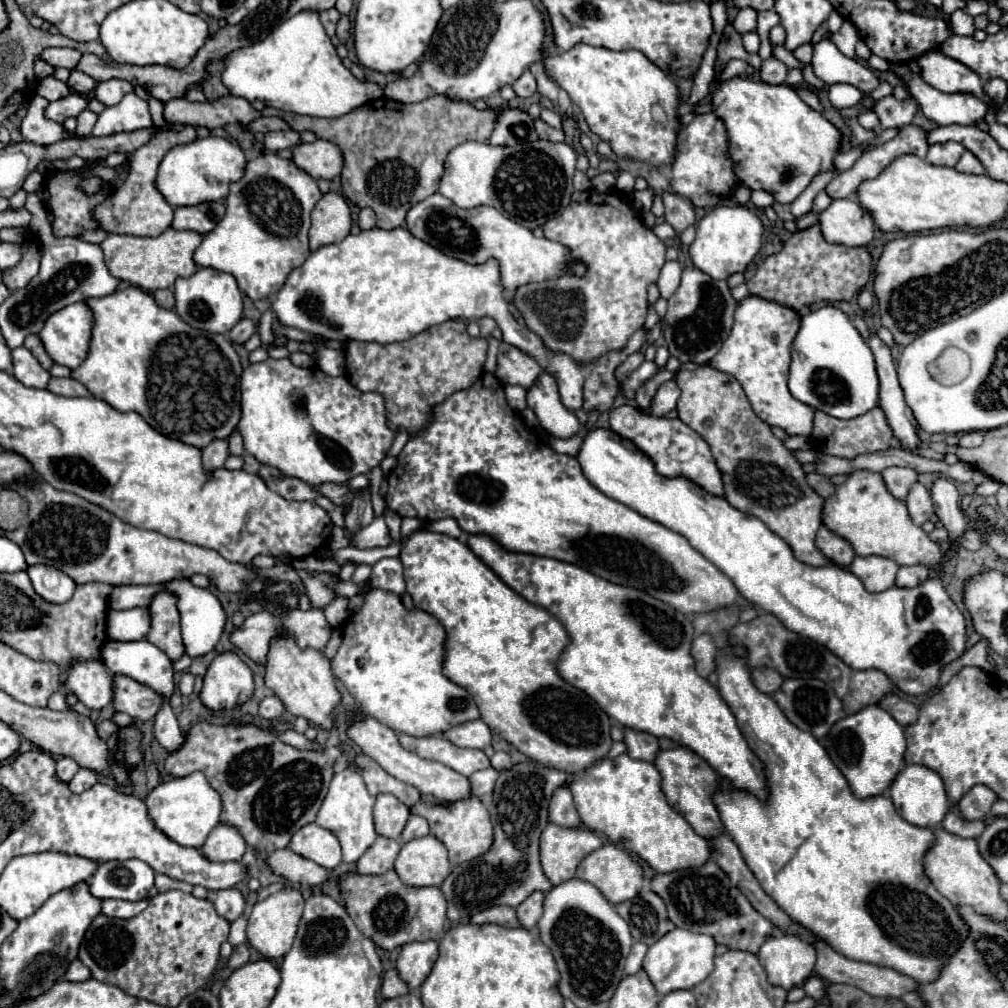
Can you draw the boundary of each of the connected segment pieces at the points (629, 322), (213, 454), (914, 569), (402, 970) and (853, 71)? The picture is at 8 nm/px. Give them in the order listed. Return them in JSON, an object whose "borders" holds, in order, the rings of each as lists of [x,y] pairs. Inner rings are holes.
{"borders":[[[[595,188],[591,190],[575,190],[571,196],[571,204],[549,224],[543,224],[545,238],[565,244],[573,260],[581,260],[589,272],[585,276],[559,276],[557,280],[543,280],[541,284],[523,284],[513,294],[513,304],[521,312],[527,328],[535,332],[547,350],[567,354],[575,360],[575,364],[591,364],[597,362],[611,350],[625,348],[629,336],[643,328],[647,316],[647,288],[659,280],[659,272],[665,264],[667,246],[649,230],[641,214],[619,194],[599,194]]],[[[213,440],[213,444],[205,446],[201,452],[203,452],[203,466],[207,472],[221,468],[229,456],[227,440]]],[[[917,564],[917,566],[901,566],[897,572],[895,586],[899,588],[917,588],[917,584],[923,584],[929,578],[929,568]]],[[[433,940],[411,942],[405,944],[399,952],[397,972],[401,980],[405,980],[409,990],[415,990],[429,976],[435,960],[437,960],[437,942]]],[[[821,40],[813,46],[813,72],[819,80],[823,80],[827,86],[845,82],[861,92],[871,92],[879,86],[879,76],[869,70],[867,66],[843,56],[837,46],[831,40]]]]}

